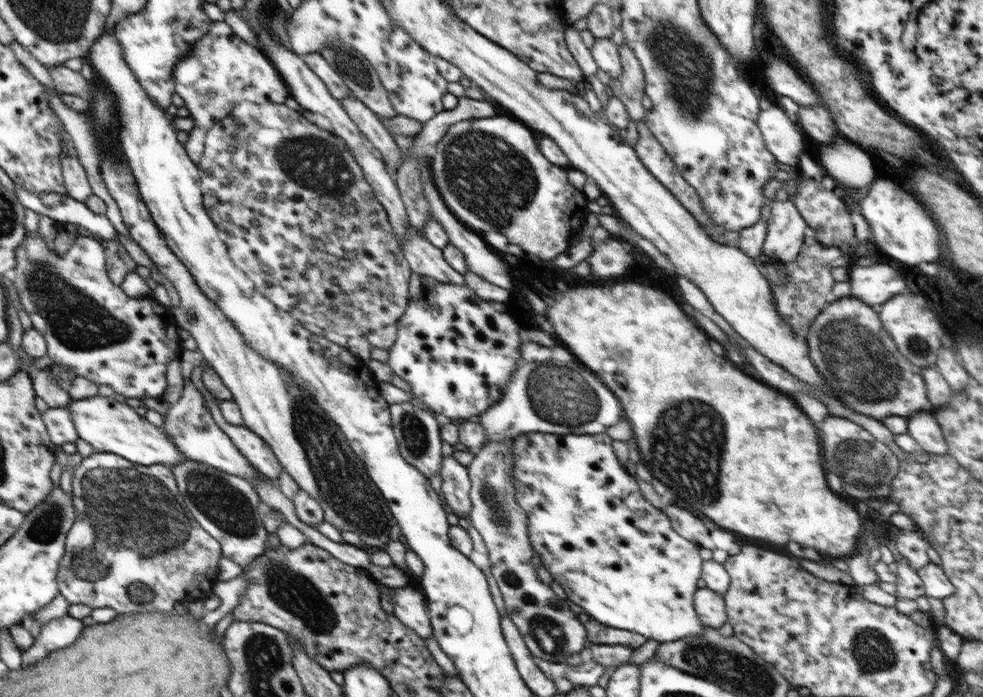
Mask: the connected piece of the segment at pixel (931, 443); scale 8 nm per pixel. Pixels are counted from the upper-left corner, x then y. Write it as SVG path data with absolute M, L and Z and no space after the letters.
M914 412L907 418L907 433L916 440L919 451L946 455L947 444L938 421L926 412Z

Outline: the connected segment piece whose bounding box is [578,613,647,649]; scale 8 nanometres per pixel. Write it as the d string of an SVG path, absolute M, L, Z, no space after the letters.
M588 614L578 615L580 622L586 627L587 639L590 643L599 645L624 645L638 649L647 638L629 630L612 628L594 620Z

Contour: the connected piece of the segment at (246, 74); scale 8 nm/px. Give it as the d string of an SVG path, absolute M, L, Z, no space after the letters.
M213 22L208 34L192 45L190 54L174 66L173 79L175 92L183 98L195 123L193 130L189 132L188 141L183 144L194 164L201 162L204 136L208 130L227 117L236 104L244 100L256 104L282 104L290 96L285 80L264 52L234 35L230 26L224 22Z

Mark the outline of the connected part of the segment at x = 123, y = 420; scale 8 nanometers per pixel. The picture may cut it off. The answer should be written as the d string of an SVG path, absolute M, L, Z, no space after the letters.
M96 395L84 400L70 400L67 407L78 436L99 453L117 454L141 466L171 467L188 459L170 442L162 428L150 424L145 417L140 417L126 402L120 403L113 397Z

